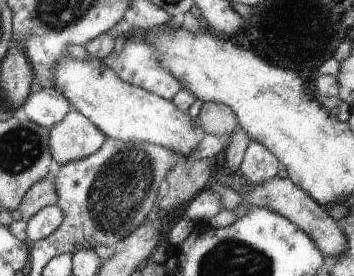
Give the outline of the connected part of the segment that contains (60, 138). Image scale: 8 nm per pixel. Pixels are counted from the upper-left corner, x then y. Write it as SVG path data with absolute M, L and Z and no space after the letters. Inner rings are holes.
M76 109L51 128L51 150L55 160L62 165L96 153L108 138L103 130Z

